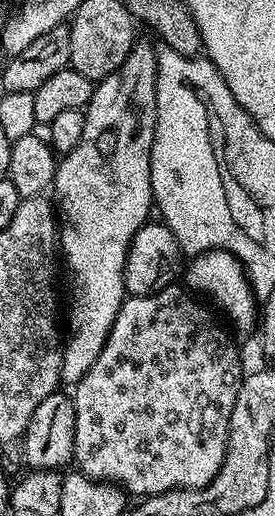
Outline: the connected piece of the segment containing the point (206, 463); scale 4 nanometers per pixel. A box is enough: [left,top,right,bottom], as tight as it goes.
[72,286,244,498]

